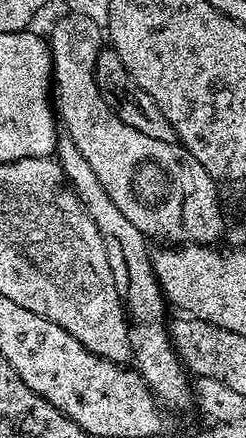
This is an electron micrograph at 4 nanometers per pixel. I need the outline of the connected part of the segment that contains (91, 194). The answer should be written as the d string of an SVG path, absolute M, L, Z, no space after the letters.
M66 135L61 136L56 142L54 157L60 162L68 188L82 203L86 215L94 219L94 227L98 227L98 235L102 235L102 247L106 247L106 263L110 263L110 275L114 275L114 287L118 291L120 304L124 306L130 322L128 338L132 348L131 360L134 362L136 372L152 388L152 394L161 406L169 410L191 406L194 401L194 389L190 384L190 374L180 362L180 357L170 340L169 322L167 320L164 322L166 302L152 270L152 256L150 248L148 249L149 238L145 237L142 231L138 231L138 227L134 227L134 223L130 223L130 219L126 219L122 211L118 211L114 199L106 195L106 187L98 183L98 175L94 175L90 163L86 163L82 151L74 147L74 139Z

